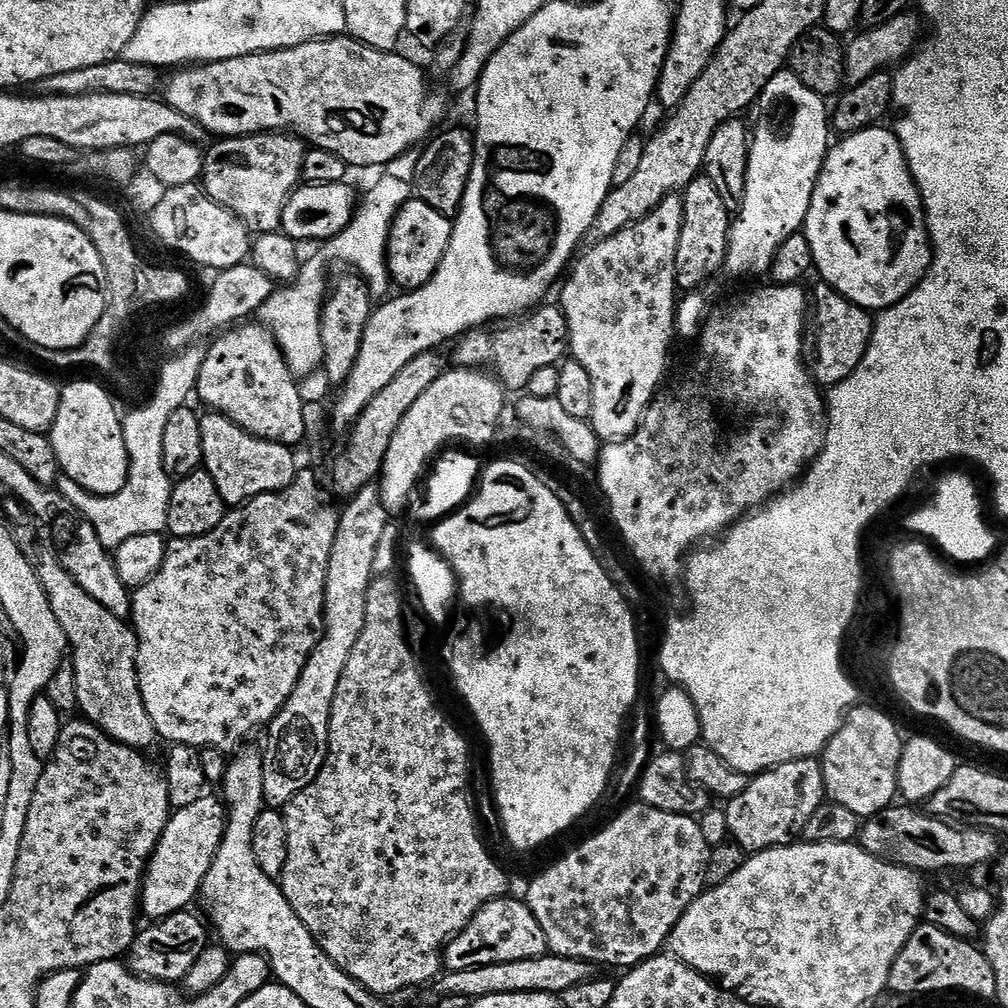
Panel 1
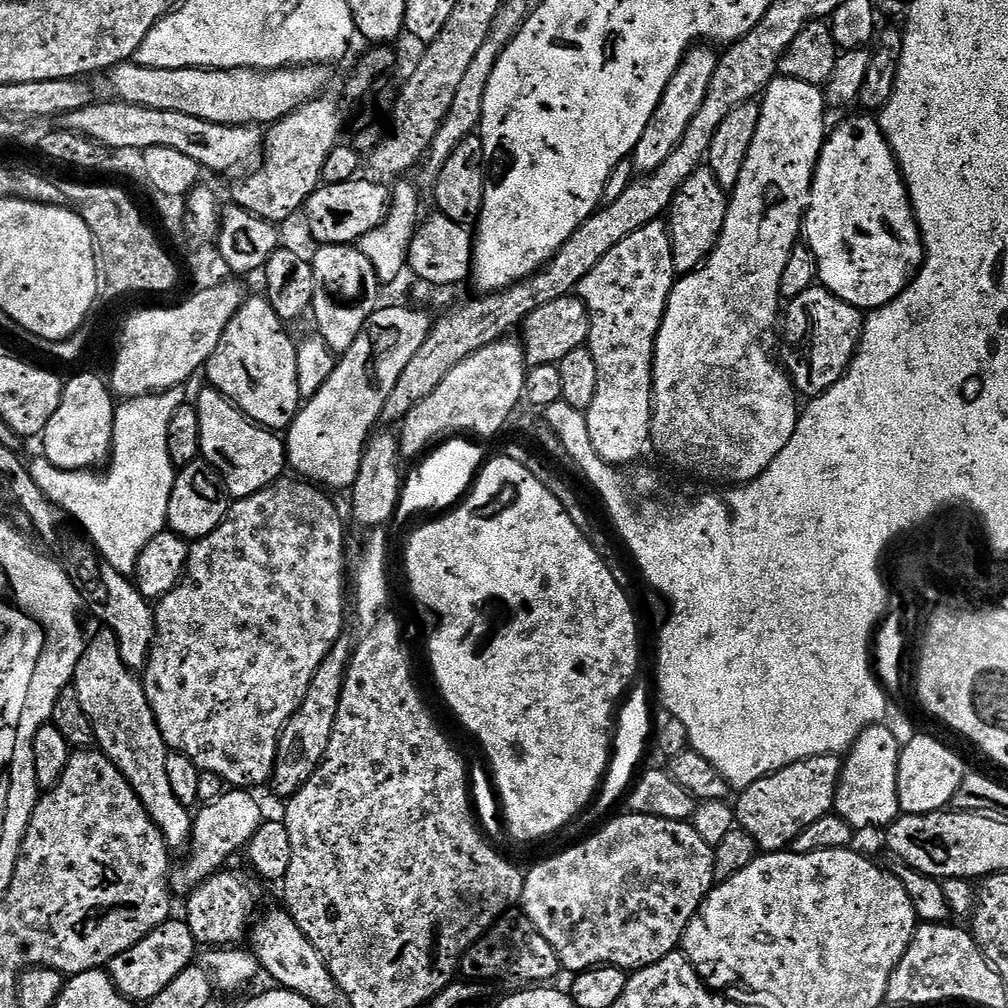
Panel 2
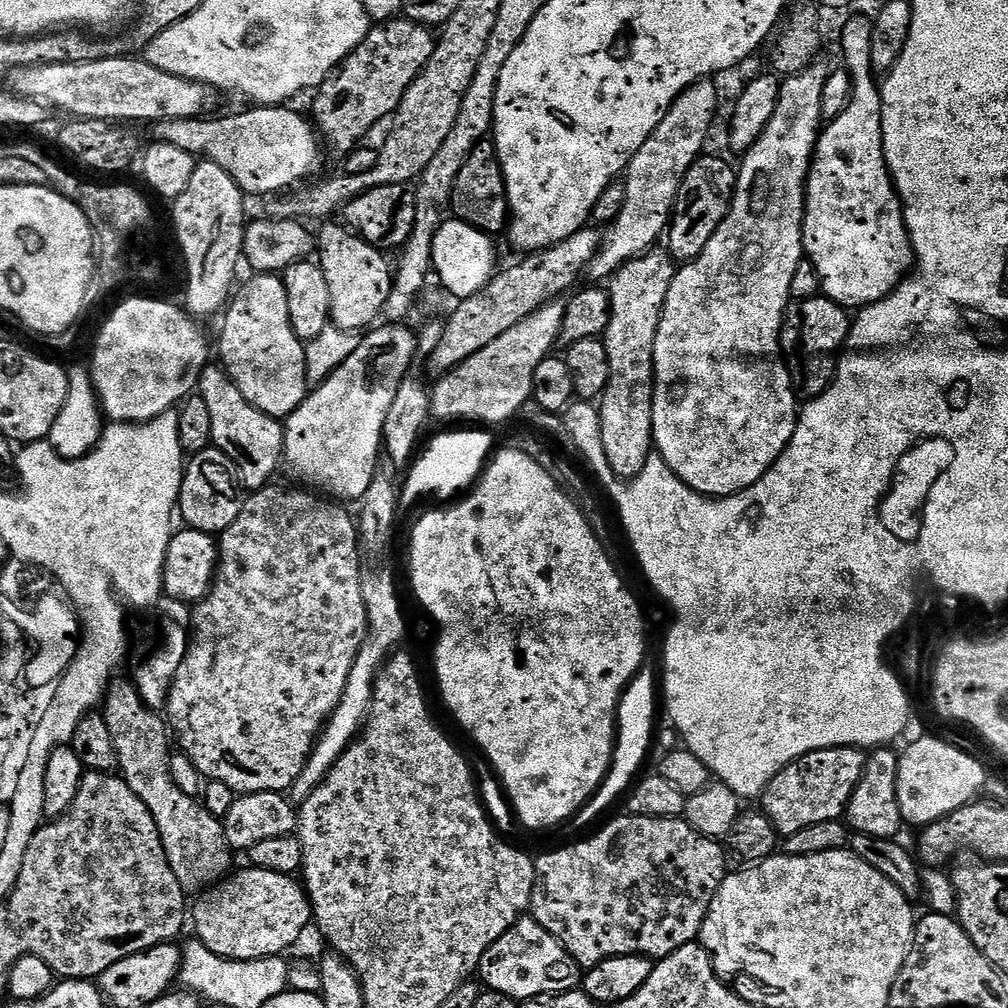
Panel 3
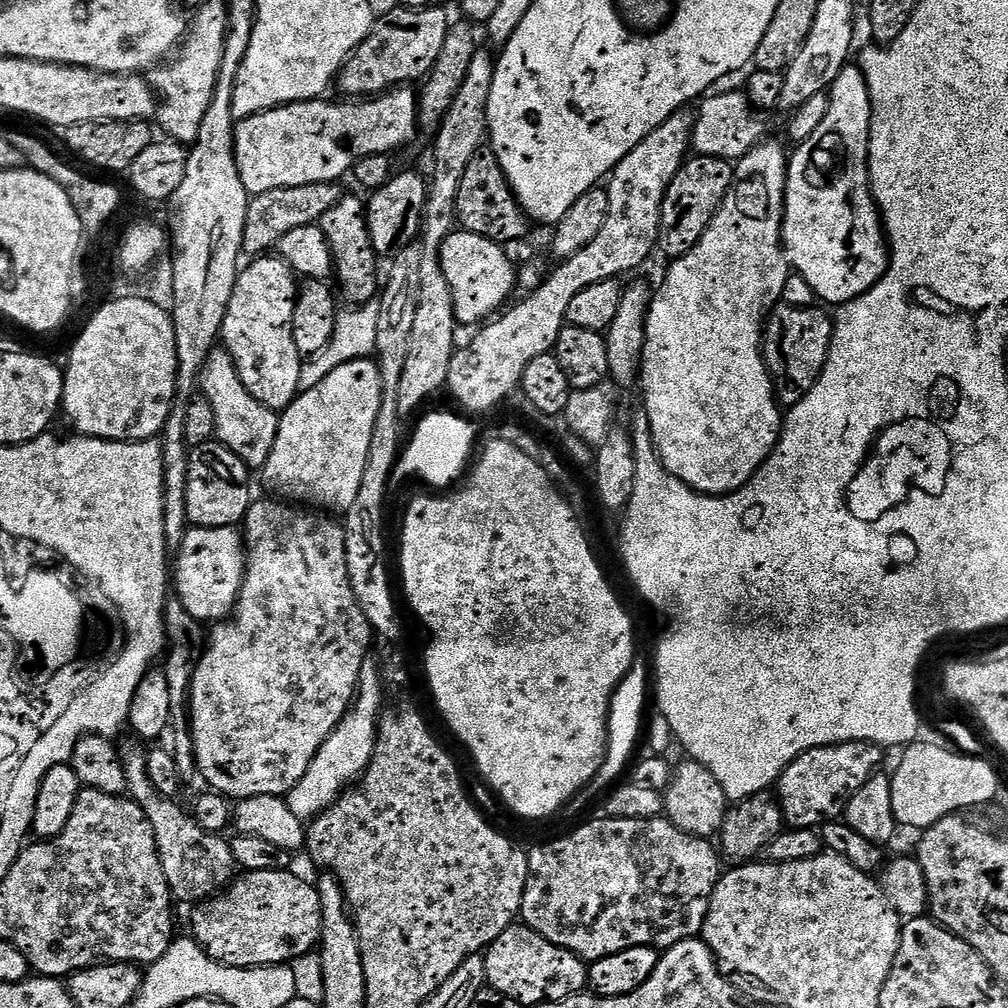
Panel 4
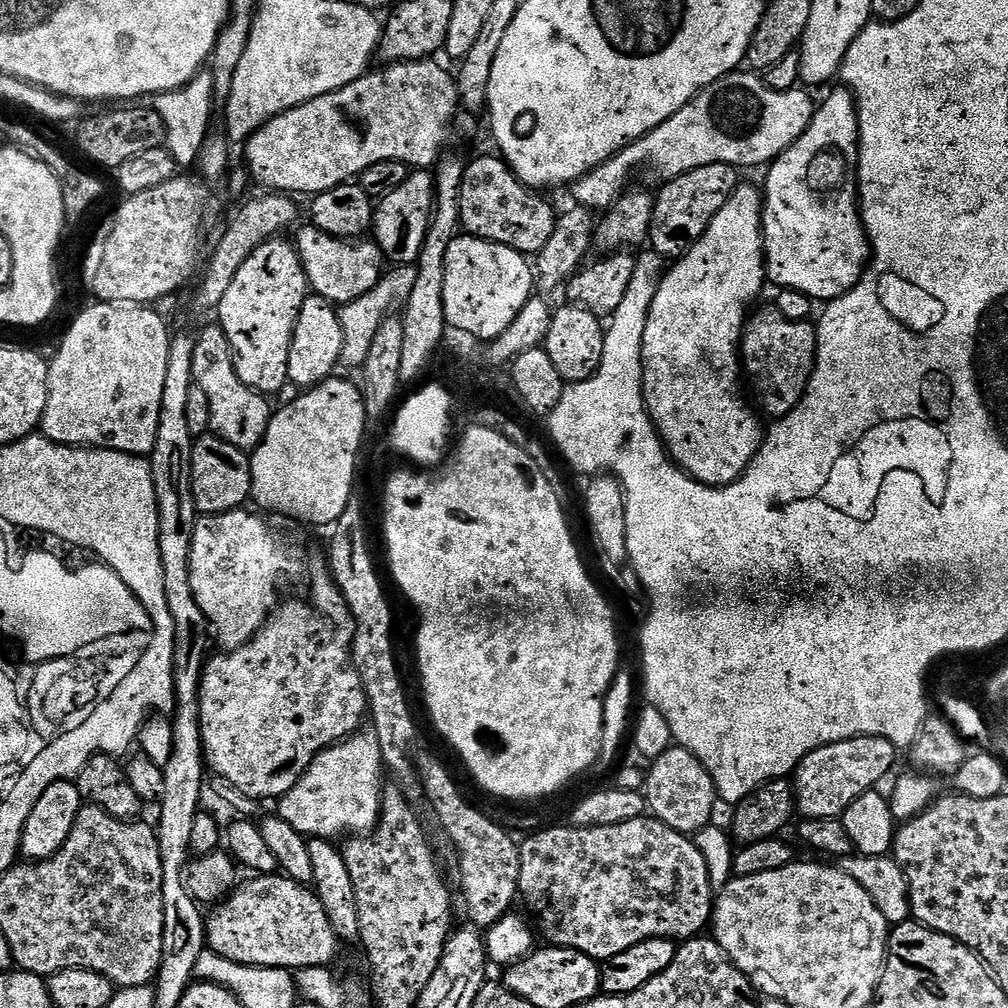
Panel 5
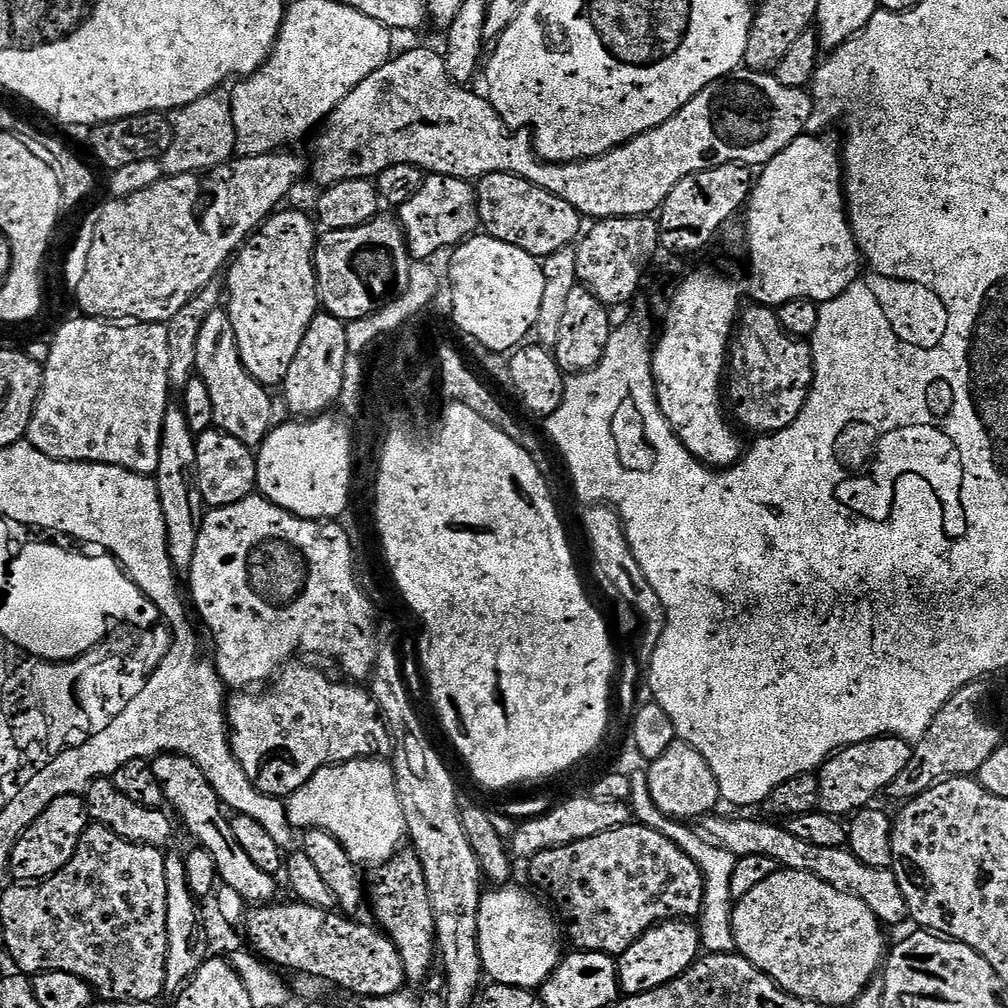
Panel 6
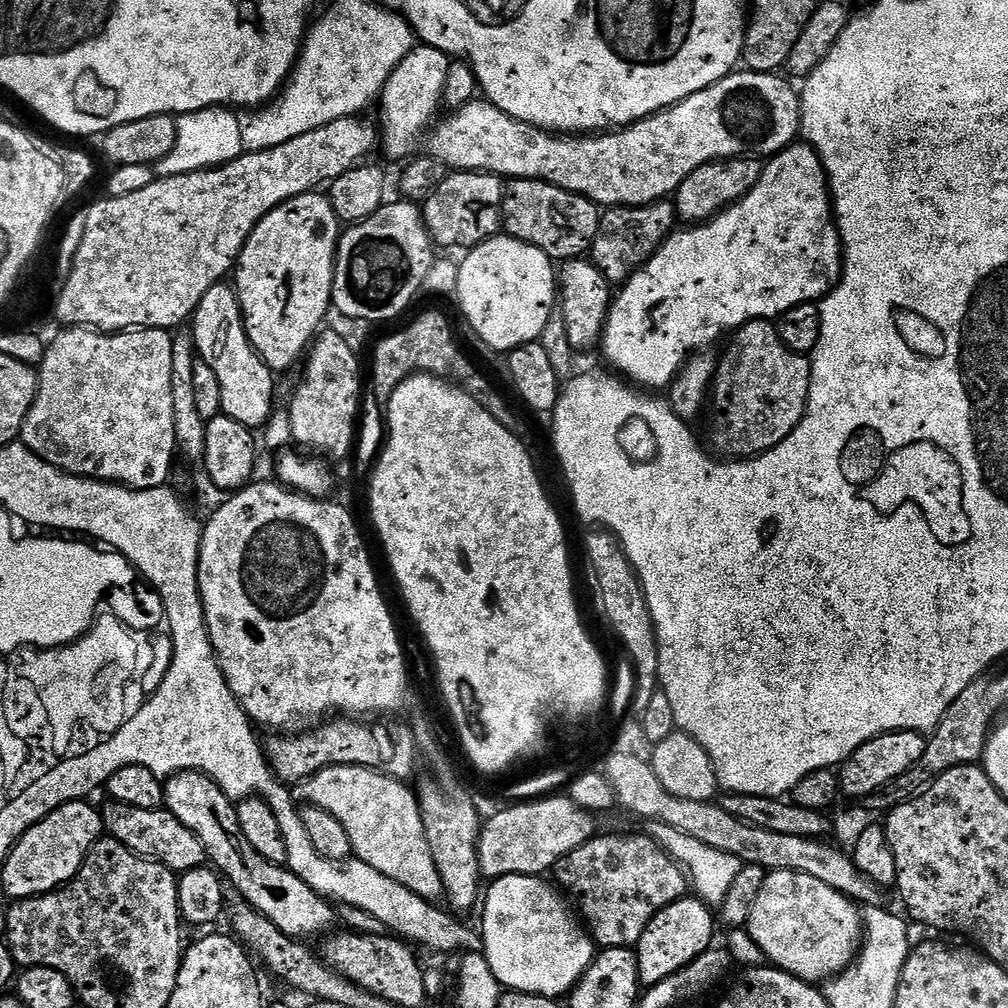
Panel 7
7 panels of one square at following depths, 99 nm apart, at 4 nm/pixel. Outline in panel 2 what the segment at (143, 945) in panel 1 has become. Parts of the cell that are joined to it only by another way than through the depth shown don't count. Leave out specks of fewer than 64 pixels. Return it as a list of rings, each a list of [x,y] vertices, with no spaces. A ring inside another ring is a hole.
[[[169,918],[162,926],[150,930],[150,934],[142,938],[142,942],[130,946],[130,950],[118,954],[118,958],[106,965],[108,976],[126,999],[133,1002],[152,1000],[162,994],[162,990],[166,990],[166,986],[170,986],[170,982],[174,982],[174,978],[178,978],[178,974],[182,974],[182,970],[189,968],[195,961],[192,959],[198,949],[197,940],[188,923],[183,919],[176,919]]]

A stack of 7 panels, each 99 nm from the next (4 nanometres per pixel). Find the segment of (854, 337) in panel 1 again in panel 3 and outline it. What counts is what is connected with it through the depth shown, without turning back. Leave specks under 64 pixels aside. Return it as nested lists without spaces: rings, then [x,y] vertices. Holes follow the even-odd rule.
[[[823,294],[789,303],[784,313],[784,324],[780,327],[780,351],[791,375],[798,381],[799,387],[801,384],[808,394],[815,393],[821,387],[820,375],[823,374],[824,367],[828,363],[829,367],[837,353],[843,349],[849,327],[849,313]]]

